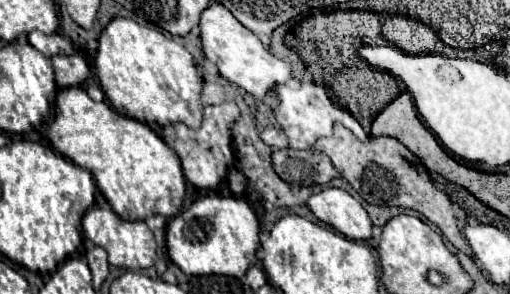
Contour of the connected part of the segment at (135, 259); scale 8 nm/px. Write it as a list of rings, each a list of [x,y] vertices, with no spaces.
[[[91,208],[83,216],[83,235],[105,248],[109,254],[109,264],[125,270],[145,270],[155,264],[155,238],[145,222],[125,222],[113,210]]]

